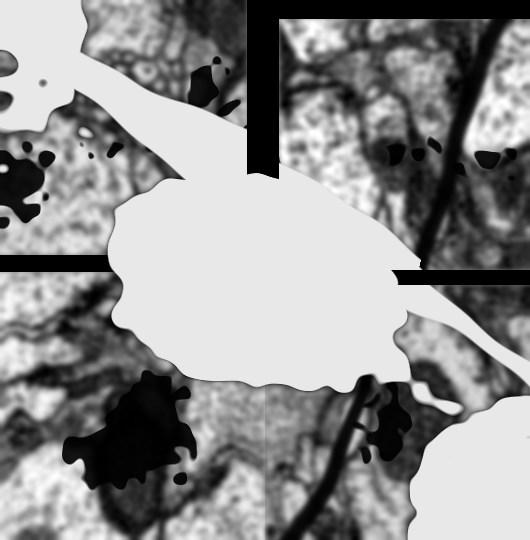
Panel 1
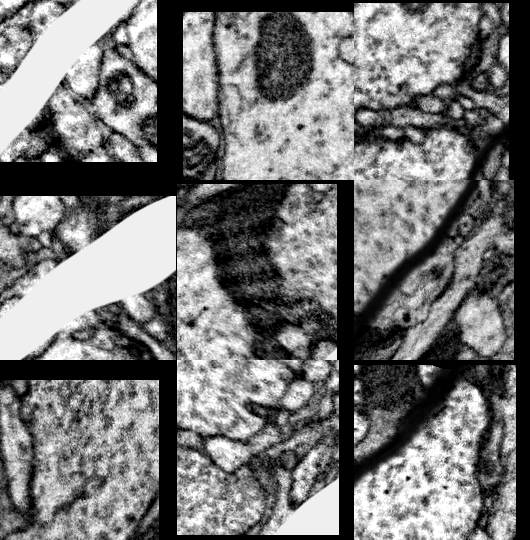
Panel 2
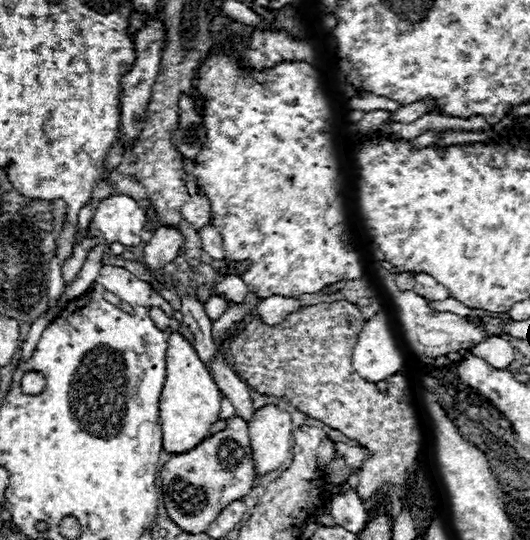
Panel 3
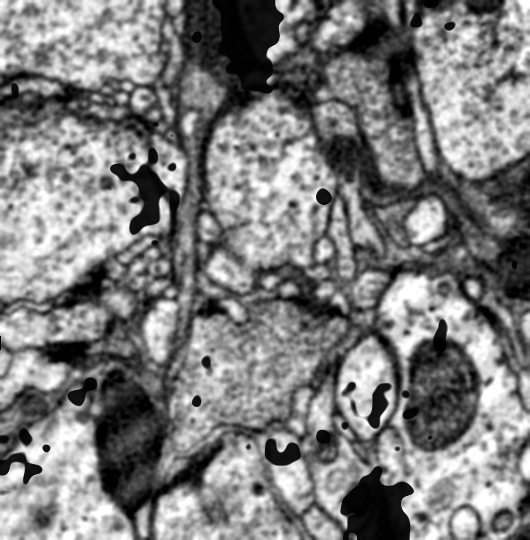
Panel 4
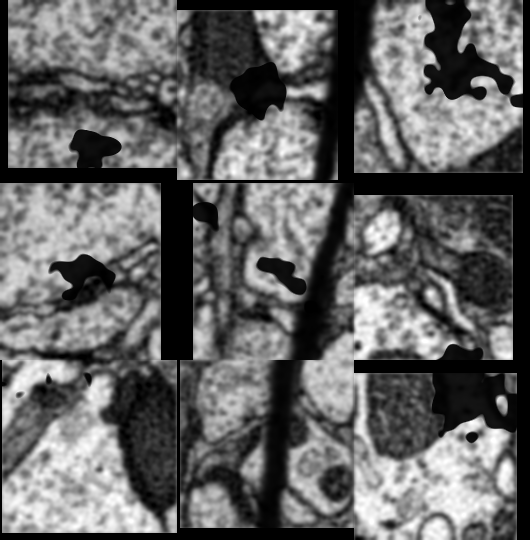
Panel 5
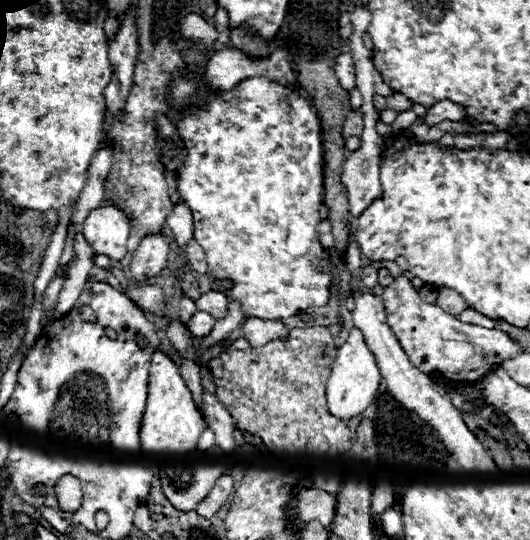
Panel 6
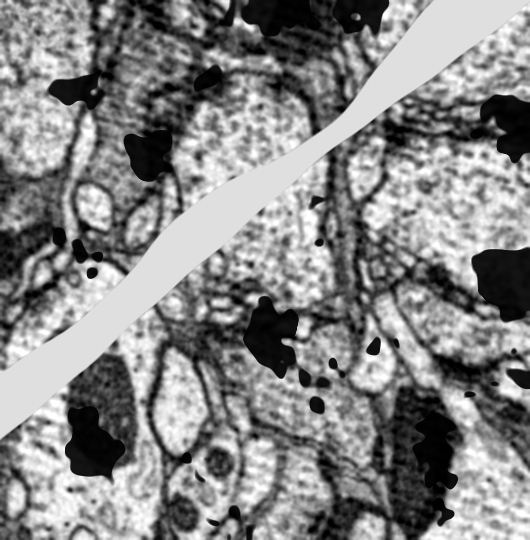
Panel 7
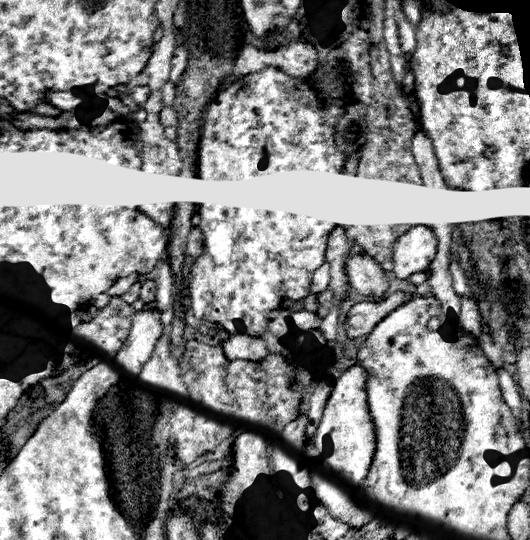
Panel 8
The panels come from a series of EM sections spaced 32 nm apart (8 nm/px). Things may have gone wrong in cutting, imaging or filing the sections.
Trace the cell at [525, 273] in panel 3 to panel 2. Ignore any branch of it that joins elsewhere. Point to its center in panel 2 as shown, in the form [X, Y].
[370, 212]

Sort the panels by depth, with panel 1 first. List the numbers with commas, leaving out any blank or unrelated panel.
1, 4, 5, 7, 8, 6, 3, 2

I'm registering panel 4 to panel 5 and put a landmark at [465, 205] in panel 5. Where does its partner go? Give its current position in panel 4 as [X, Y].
[509, 195]

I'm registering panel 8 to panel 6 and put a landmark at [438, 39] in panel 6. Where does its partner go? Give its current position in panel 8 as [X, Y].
[84, 32]

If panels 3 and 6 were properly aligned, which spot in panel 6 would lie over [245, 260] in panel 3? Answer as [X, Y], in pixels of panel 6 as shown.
[225, 276]

